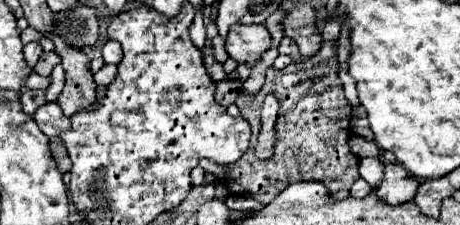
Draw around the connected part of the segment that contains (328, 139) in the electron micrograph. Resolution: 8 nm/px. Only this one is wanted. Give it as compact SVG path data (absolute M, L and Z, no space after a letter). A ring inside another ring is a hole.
M336 41L322 43L318 51L318 63L314 67L286 67L282 71L268 69L266 83L256 95L240 93L236 105L242 111L242 117L252 125L252 145L250 149L232 165L218 165L208 159L200 161L200 167L212 175L236 197L246 197L258 203L270 203L276 197L276 191L288 187L294 181L322 181L328 183L328 191L336 195L336 199L344 199L350 195L352 183L360 177L358 175L358 157L350 151L348 137L350 137L350 117L352 109L348 99L344 97L342 83L336 75L338 71L338 57L336 57ZM272 93L280 101L280 115L276 119L276 141L274 141L274 155L270 159L256 157L256 137L260 133L260 105L264 97Z

